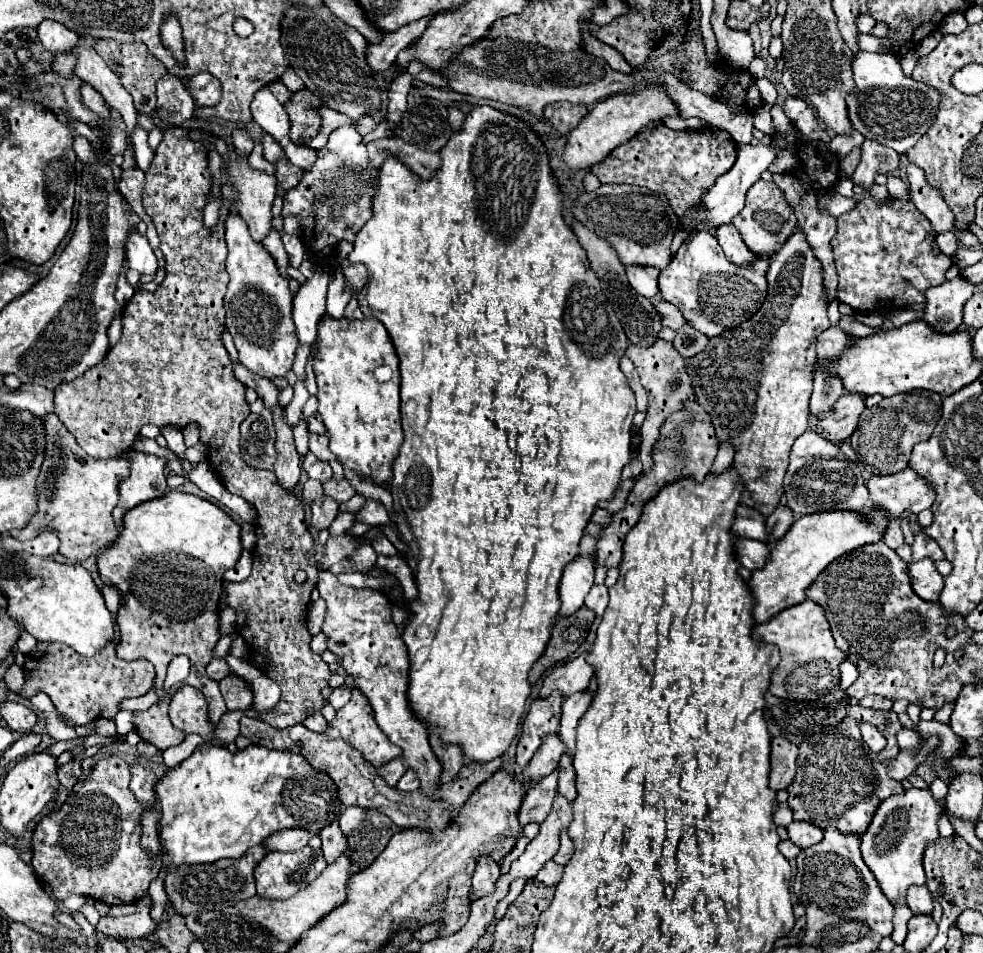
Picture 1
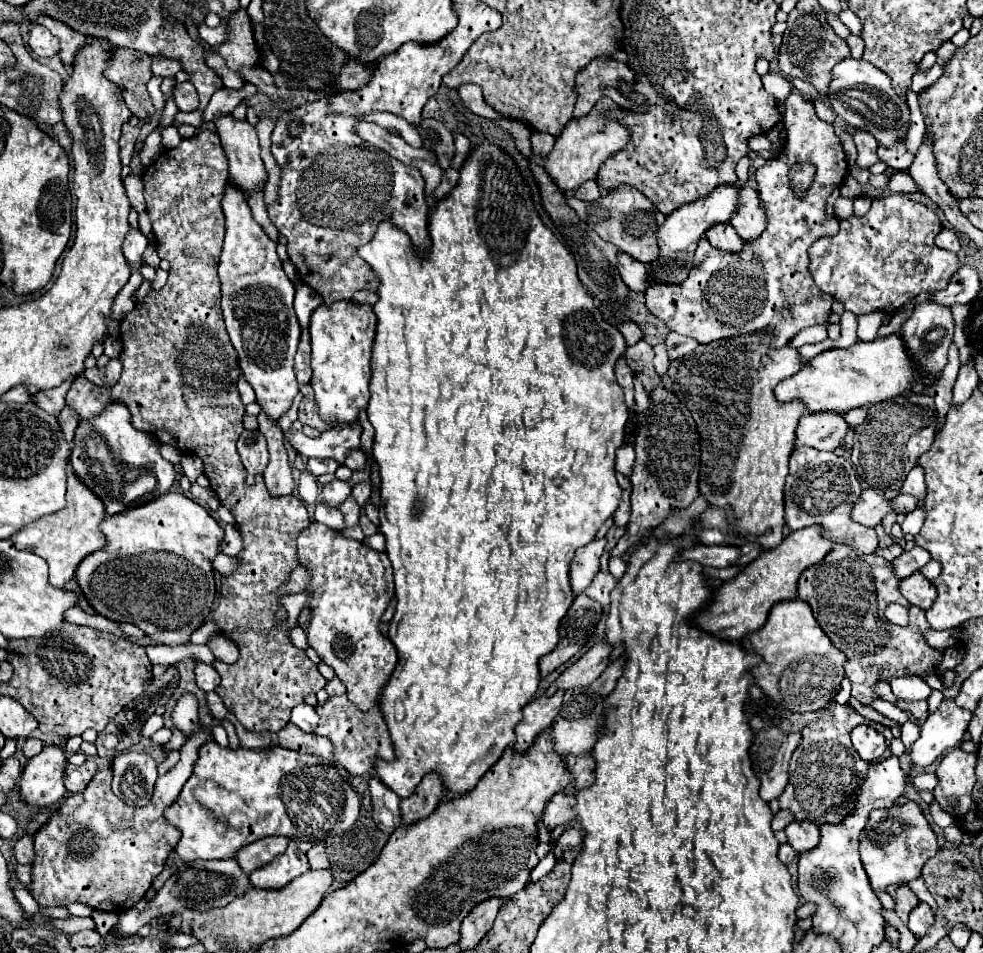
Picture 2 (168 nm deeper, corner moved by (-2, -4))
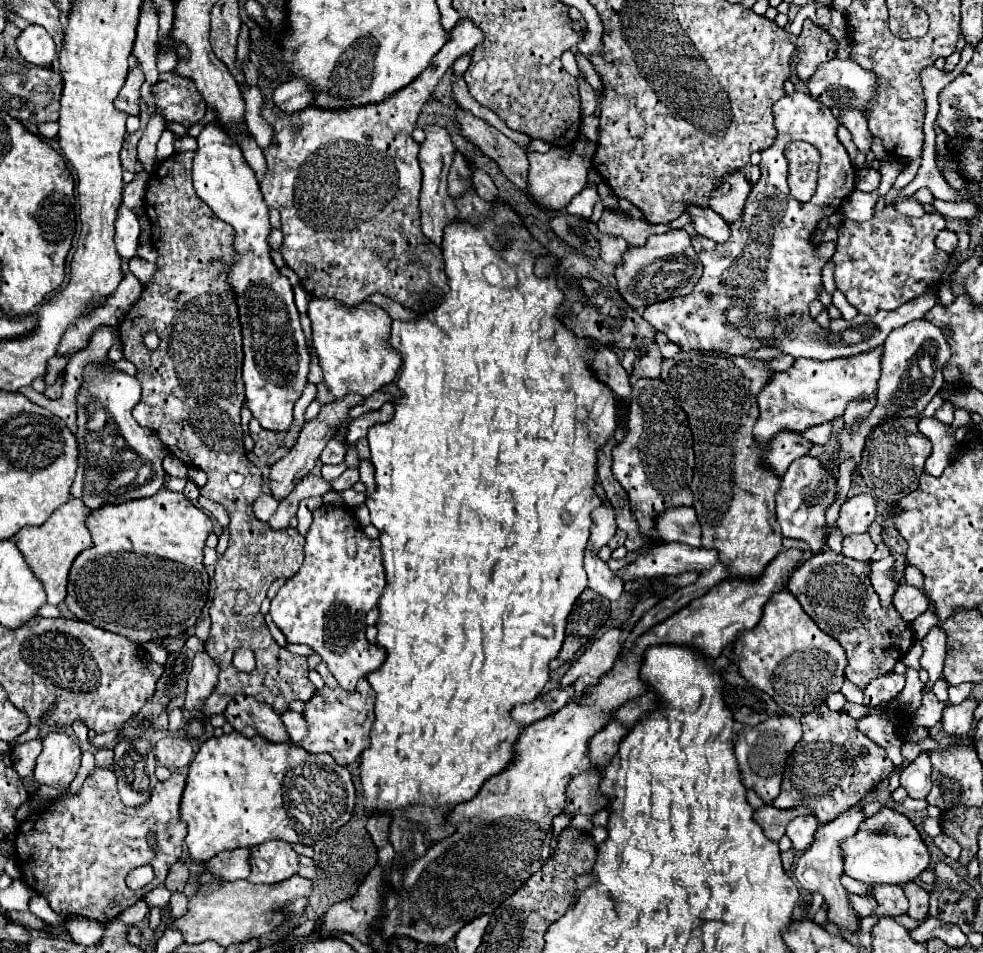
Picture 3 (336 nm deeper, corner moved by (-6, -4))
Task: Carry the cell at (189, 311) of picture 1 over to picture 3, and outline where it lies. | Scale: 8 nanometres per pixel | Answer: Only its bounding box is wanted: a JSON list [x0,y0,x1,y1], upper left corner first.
[120,152,316,714]

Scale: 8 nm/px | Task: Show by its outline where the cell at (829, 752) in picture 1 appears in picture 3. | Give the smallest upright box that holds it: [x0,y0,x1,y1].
[772,704,894,824]

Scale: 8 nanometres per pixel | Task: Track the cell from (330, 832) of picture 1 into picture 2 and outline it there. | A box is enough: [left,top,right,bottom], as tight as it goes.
[308,842,328,870]

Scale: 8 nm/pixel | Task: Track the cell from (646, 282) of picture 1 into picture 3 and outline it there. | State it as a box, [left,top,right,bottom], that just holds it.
[596,232,626,268]

